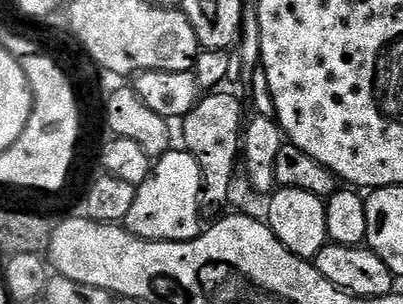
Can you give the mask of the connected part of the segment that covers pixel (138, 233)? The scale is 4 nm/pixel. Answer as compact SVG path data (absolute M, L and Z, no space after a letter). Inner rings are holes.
M176 148L155 158L146 183L136 186L134 207L130 207L130 215L126 215L123 222L128 232L136 237L147 241L193 241L202 232L202 171L194 155Z

